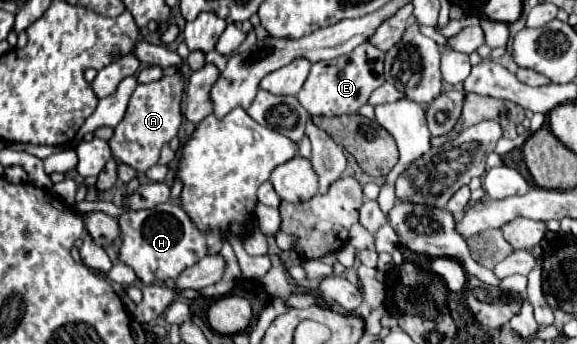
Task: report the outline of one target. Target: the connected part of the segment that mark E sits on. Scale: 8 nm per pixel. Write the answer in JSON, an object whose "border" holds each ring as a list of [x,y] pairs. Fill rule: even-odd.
{"border":[[[363,43],[355,47],[351,53],[341,55],[339,59],[319,61],[313,63],[311,73],[301,87],[297,99],[309,111],[309,115],[323,115],[323,117],[339,117],[345,113],[357,113],[363,103],[367,103],[369,95],[385,83],[383,79],[383,59],[385,53],[377,47]]]}

